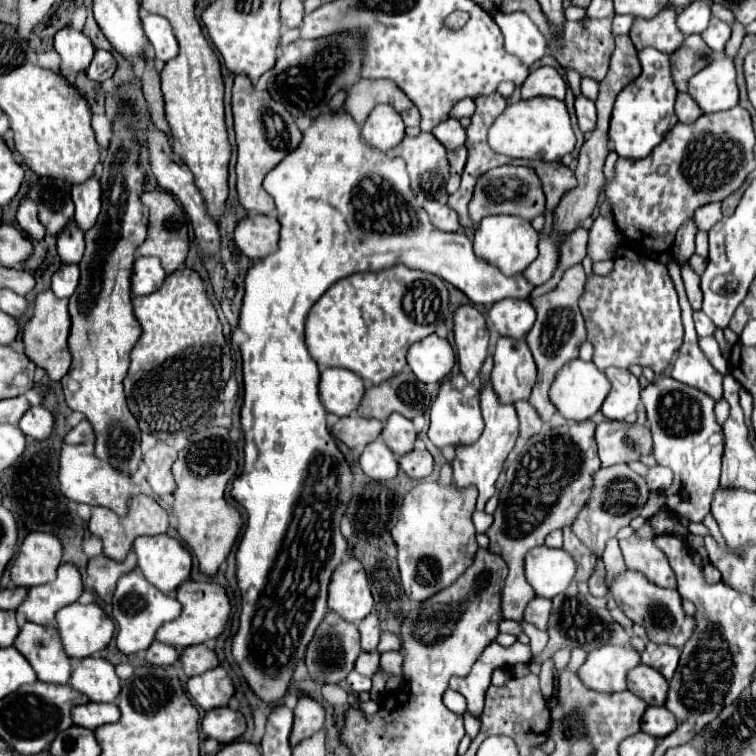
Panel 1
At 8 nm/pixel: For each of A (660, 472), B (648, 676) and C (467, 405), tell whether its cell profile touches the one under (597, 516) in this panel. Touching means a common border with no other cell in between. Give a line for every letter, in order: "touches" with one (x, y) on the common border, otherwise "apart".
A: touches (646, 484)
B: apart
C: apart

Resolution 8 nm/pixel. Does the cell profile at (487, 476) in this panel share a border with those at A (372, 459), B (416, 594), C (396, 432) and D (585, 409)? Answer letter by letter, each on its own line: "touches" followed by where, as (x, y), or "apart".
A: apart
B: touches (467, 487)
C: apart
D: apart

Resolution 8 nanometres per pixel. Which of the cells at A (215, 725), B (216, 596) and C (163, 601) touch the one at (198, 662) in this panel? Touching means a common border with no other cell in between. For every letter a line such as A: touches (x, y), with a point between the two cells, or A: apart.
A: apart
B: touches (191, 645)
C: apart

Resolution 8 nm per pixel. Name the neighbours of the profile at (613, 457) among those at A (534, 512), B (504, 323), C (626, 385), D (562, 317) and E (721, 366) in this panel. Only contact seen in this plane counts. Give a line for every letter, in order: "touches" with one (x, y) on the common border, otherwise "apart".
A: touches (597, 446)
B: apart
C: touches (614, 419)
D: apart
E: apart

